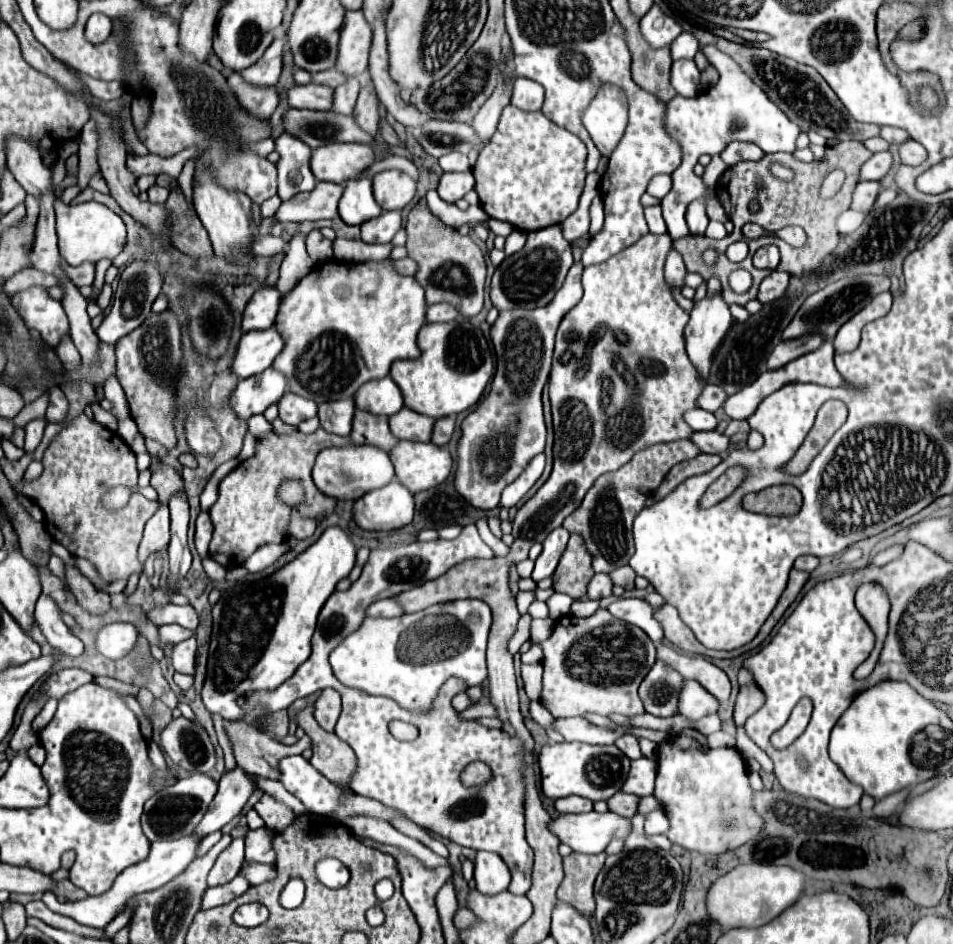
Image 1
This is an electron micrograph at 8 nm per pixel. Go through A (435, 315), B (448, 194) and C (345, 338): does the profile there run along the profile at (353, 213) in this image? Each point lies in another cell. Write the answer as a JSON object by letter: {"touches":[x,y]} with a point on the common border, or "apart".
{"A":"apart","B":"apart","C":"apart"}

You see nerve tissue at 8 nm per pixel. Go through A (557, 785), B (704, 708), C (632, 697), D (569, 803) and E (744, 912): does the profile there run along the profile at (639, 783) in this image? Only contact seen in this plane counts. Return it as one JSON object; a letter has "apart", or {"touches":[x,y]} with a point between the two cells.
{"A":{"touches":[628,774]},"B":"apart","C":"apart","D":"apart","E":"apart"}

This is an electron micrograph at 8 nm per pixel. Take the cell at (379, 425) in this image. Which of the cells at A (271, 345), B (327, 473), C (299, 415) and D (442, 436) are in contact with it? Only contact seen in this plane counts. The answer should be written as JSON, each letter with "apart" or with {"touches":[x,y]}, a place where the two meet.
{"A":"apart","B":{"touches":[370,444]},"C":"apart","D":"apart"}

